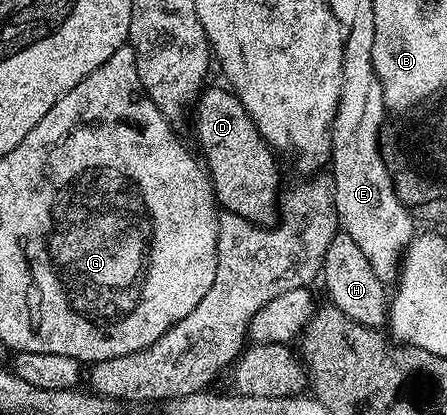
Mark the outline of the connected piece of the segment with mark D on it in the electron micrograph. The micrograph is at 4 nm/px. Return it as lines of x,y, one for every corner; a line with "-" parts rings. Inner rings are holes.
207,85
203,89
202,93
198,95
196,101
193,103
192,111
194,110
194,134
198,137
198,146
202,149
200,153
201,161
204,163
204,169
209,177
210,185
214,187
214,196
217,205
221,207
227,214
239,214
247,218
249,222
257,222
260,226
271,225
275,221
276,211
280,206
280,189
278,190
278,166
274,163
274,157
276,157
275,151
266,142
264,138
260,136
260,132
256,128
256,124
248,116
248,112
244,108
244,104
240,104
240,100
235,96
234,91
229,88
223,88
221,90
218,86

